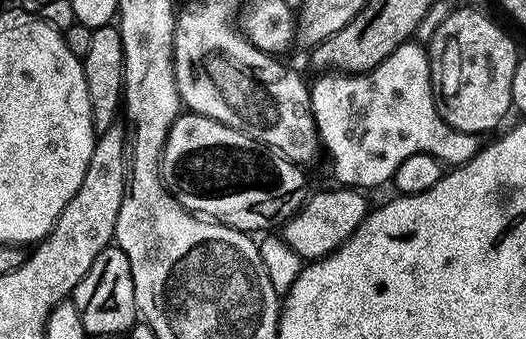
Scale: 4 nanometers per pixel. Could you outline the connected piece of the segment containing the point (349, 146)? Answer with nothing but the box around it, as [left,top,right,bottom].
[309,43,483,191]

